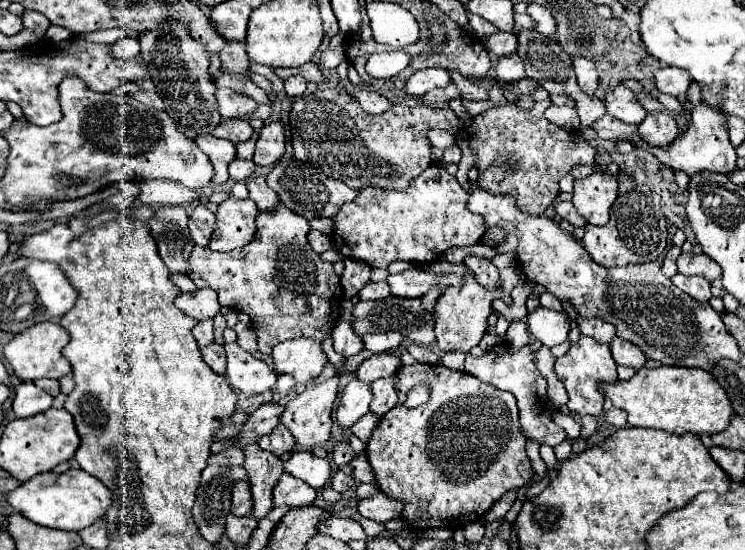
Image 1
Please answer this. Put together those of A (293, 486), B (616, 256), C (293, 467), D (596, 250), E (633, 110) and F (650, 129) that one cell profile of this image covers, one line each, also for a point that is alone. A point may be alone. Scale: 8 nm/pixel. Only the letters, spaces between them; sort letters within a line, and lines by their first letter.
A
B D
C
E
F

